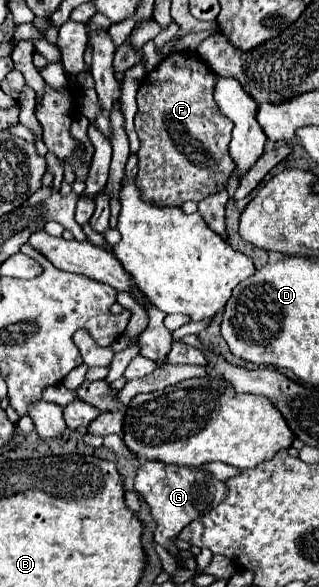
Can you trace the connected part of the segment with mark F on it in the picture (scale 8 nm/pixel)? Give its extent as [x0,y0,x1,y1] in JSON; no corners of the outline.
[135,52,235,208]

